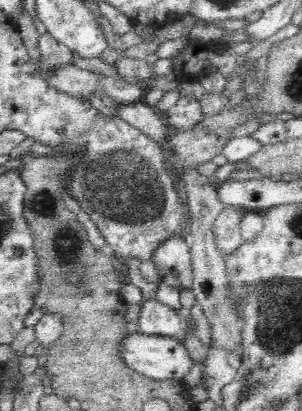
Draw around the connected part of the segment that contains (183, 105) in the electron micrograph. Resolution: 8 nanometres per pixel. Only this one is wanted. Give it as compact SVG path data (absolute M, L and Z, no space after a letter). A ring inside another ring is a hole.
M182 95L165 115L168 120L168 128L174 133L198 124L203 119L204 111L196 95Z

